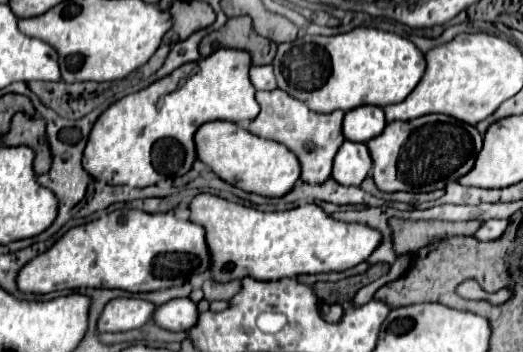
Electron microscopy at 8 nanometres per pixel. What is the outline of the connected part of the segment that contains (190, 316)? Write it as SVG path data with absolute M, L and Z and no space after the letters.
M176 298L158 306L154 322L172 332L188 332L194 324L198 324L198 316L200 312L196 302L190 298Z

